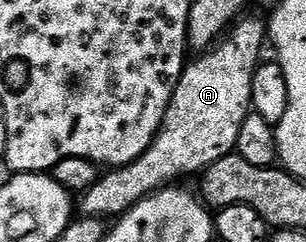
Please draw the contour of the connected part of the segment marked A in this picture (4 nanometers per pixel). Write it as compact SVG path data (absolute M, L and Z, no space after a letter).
M249 16L239 19L213 48L187 63L152 146L130 164L103 171L97 182L81 193L85 215L121 218L146 196L181 181L181 176L211 168L237 149L240 130L252 111L254 71L263 59L262 47L268 44L267 21Z

